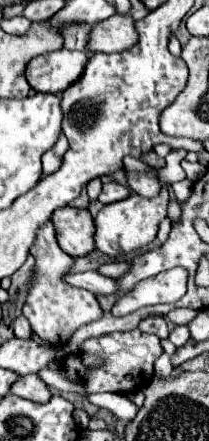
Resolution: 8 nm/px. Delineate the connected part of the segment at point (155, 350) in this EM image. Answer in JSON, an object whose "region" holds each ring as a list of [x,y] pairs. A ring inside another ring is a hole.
{"region":[[[139,329],[125,331],[125,333],[109,333],[101,337],[91,337],[85,339],[79,349],[89,355],[99,355],[105,363],[99,369],[93,369],[89,379],[85,381],[89,393],[103,393],[103,391],[113,391],[113,393],[129,393],[133,389],[145,387],[147,381],[153,379],[153,363],[155,359],[163,353],[159,337],[153,337],[149,333],[143,333]]]}

